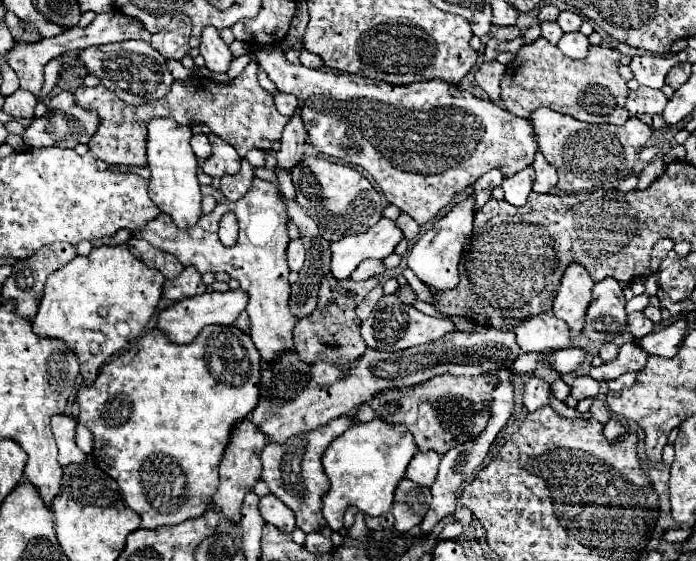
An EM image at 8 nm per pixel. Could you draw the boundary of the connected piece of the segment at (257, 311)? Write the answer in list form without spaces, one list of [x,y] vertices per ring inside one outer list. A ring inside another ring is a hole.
[[[256,177],[250,191],[240,201],[218,201],[214,211],[202,215],[192,229],[178,229],[170,215],[162,213],[150,221],[142,233],[136,233],[136,237],[142,237],[154,247],[174,255],[184,267],[196,267],[198,273],[226,271],[232,279],[236,279],[240,287],[250,295],[246,307],[250,315],[250,337],[268,365],[294,349],[292,329],[296,325],[296,317],[288,305],[290,269],[286,265],[286,245],[290,237],[286,233],[286,205],[282,203],[282,197],[272,183]],[[226,211],[234,211],[240,223],[240,237],[234,247],[224,247],[218,239],[218,221]]]

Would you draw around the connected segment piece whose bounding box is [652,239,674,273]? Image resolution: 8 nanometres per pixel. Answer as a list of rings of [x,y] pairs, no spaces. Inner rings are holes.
[[[670,239],[658,241],[658,243],[654,245],[654,249],[652,249],[652,273],[658,271],[660,261],[668,255],[668,251],[672,251],[672,247],[674,247],[674,241],[670,241]]]

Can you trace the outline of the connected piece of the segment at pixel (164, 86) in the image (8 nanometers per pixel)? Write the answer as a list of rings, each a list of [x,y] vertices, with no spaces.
[[[120,41],[120,43],[110,43],[110,45],[100,45],[100,47],[90,47],[80,53],[80,61],[88,69],[88,73],[96,75],[104,87],[112,89],[126,101],[128,105],[140,105],[144,101],[158,99],[166,95],[170,89],[174,77],[166,67],[166,59],[150,47],[150,43],[144,41]]]

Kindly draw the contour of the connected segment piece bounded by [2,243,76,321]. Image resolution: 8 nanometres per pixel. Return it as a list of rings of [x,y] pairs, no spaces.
[[[54,243],[54,245],[46,245],[42,247],[36,255],[32,255],[30,259],[22,259],[18,261],[14,267],[12,267],[12,275],[4,281],[2,285],[2,301],[8,301],[8,299],[14,299],[16,301],[16,307],[14,307],[14,313],[18,313],[20,317],[24,319],[34,319],[36,311],[38,311],[38,305],[40,305],[40,299],[42,299],[42,289],[44,289],[44,283],[48,279],[48,275],[52,275],[54,271],[58,271],[60,267],[64,267],[70,259],[76,257],[76,247],[72,245],[62,245],[62,243]]]

